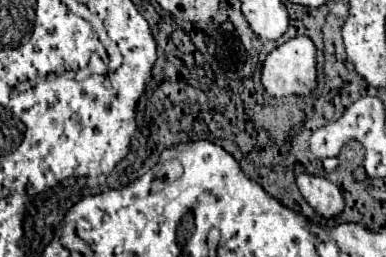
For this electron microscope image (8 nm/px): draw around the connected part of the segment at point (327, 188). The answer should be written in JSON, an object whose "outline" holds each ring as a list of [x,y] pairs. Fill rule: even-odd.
{"outline":[[[298,165],[296,167],[296,183],[306,199],[306,203],[314,209],[316,215],[324,219],[332,219],[344,211],[344,197],[342,191],[328,179],[308,175],[304,169]]]}

